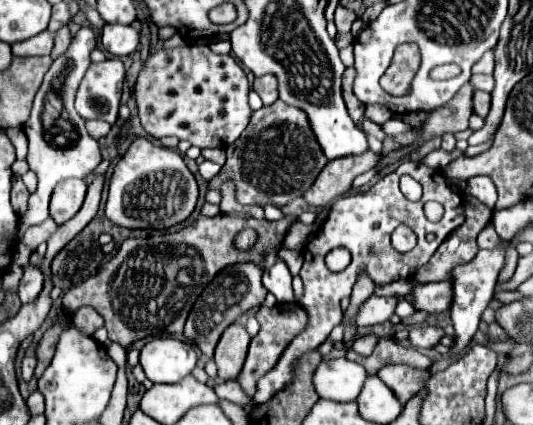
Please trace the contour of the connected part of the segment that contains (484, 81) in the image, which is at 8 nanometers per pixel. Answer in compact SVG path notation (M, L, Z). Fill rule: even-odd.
M473 75L473 77L471 77L471 83L473 83L475 89L487 91L487 93L491 93L493 87L495 87L495 79L493 79L493 75Z

